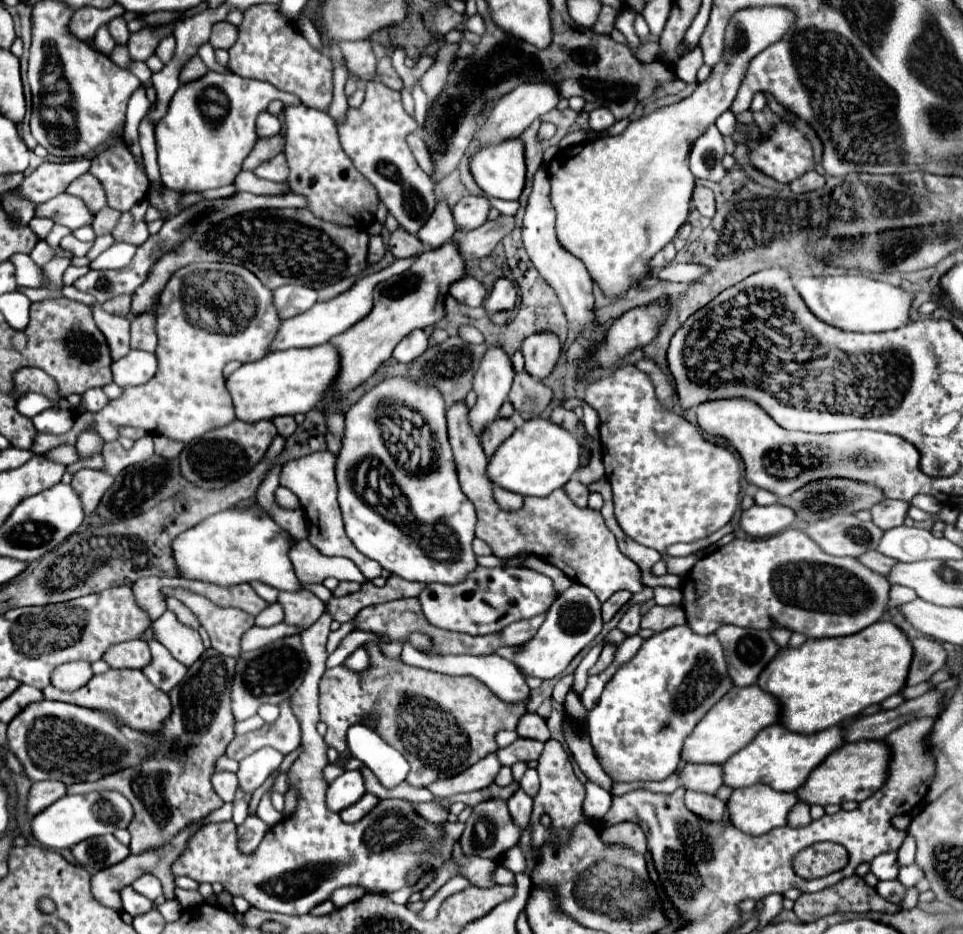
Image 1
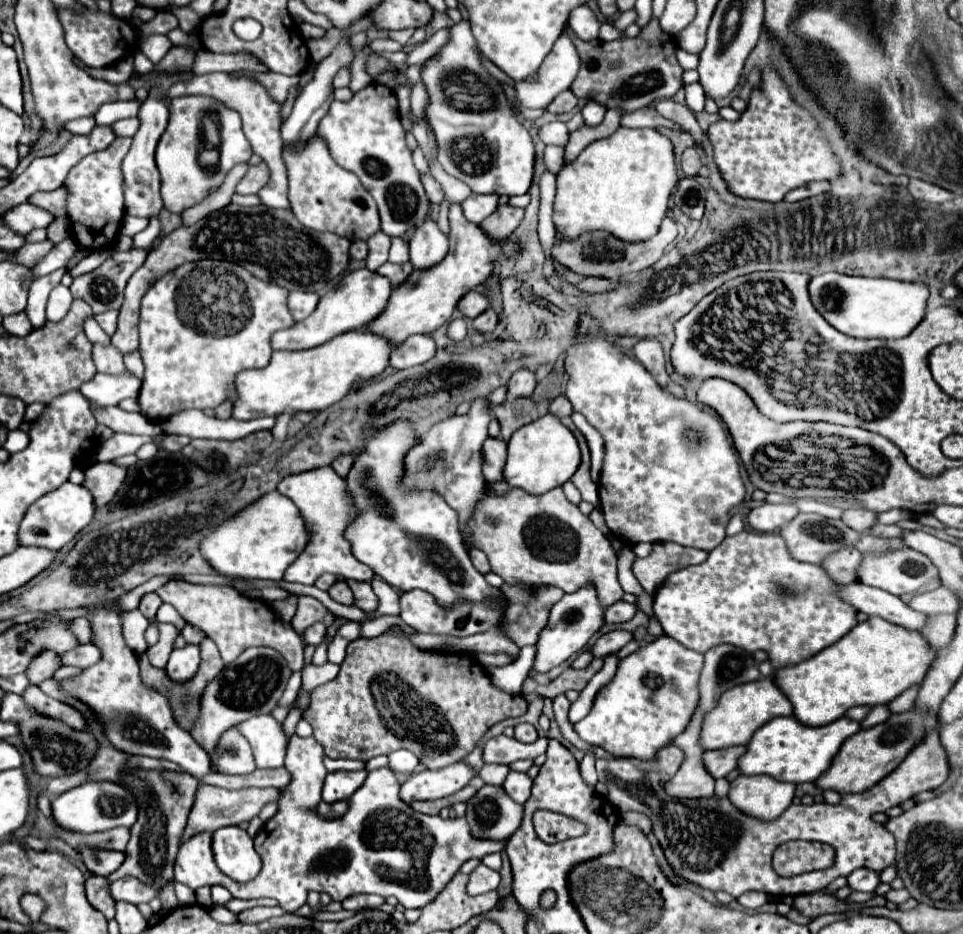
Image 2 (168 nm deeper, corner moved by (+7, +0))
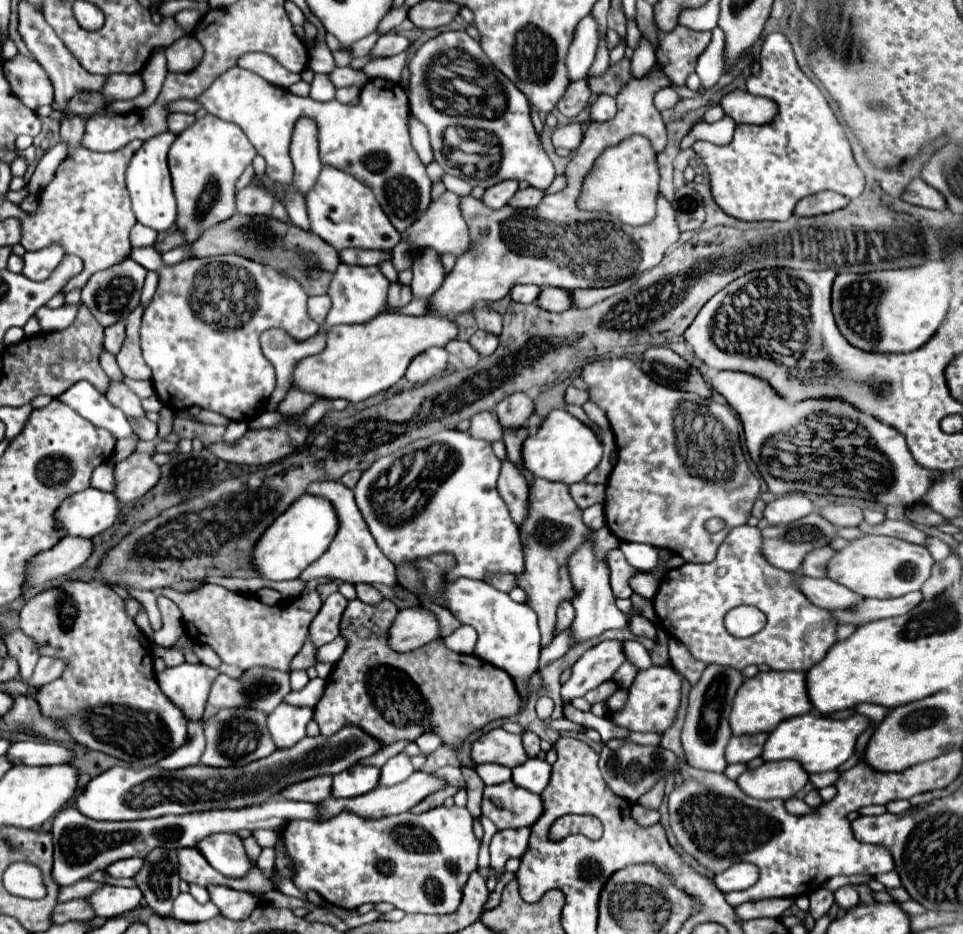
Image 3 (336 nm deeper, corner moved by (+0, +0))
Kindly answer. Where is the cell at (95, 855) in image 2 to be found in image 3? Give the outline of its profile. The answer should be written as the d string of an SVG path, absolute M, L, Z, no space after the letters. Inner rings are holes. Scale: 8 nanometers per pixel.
M129 858L129 860L119 860L117 864L111 864L107 868L107 872L113 876L113 878L133 878L141 866L143 866L143 858Z

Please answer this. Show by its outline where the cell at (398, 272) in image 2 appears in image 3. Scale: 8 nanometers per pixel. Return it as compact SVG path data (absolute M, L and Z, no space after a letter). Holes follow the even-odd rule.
M391 284L389 288L389 296L387 296L387 312L393 312L397 308L403 308L405 304L411 302L411 294L409 294L409 286L401 286L401 284Z

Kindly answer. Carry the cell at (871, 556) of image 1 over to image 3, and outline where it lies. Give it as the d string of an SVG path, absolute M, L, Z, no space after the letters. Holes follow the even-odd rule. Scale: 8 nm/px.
M829 546L823 548L815 548L813 552L809 552L799 568L799 574L803 576L811 576L811 578L825 578L825 564L829 562L829 558L833 556L835 550L831 550Z

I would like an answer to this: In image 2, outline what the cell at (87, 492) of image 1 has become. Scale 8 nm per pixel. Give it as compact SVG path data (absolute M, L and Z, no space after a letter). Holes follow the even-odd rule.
M94 462L84 468L84 488L90 490L96 508L106 506L114 498L114 492L122 486L124 476L126 468L110 462Z

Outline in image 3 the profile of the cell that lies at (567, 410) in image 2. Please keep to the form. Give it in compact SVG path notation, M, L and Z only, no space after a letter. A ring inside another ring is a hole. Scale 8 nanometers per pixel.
M575 386L567 388L567 394L565 394L565 402L567 404L583 406L587 400L589 400L589 392L587 390L581 390L581 388L575 388Z

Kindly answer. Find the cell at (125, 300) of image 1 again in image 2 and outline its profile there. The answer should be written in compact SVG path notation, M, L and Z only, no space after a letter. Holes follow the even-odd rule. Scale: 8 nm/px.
M108 310L108 312L102 312L102 314L96 316L98 324L102 326L102 330L104 330L108 336L112 336L114 330L116 330L116 318L118 318L118 310Z

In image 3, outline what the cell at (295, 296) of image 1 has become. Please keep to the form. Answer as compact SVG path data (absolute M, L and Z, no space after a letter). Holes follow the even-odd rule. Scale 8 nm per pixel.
M329 296L309 298L309 316L311 316L317 324L323 324L323 322L325 322L325 316L327 316L329 308L331 308Z

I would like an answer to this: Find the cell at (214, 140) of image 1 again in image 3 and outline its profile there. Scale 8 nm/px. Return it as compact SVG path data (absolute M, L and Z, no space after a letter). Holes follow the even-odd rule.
M217 116L197 118L193 126L183 130L169 150L169 170L173 178L173 194L177 200L177 230L187 242L195 242L205 230L229 220L235 214L235 184L247 164L257 156L253 144L235 124L229 124ZM209 184L217 186L217 198L205 216L197 216L197 204Z

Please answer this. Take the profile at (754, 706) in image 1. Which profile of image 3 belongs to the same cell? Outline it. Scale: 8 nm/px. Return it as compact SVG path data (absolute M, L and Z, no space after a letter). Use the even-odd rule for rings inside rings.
M767 670L745 680L737 690L731 710L731 730L735 736L771 732L779 722L811 712L813 704L807 696L807 672L777 672Z

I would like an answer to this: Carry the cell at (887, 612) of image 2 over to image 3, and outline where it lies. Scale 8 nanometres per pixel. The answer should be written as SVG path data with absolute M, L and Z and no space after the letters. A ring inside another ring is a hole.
M797 576L795 586L801 588L801 592L811 600L811 604L819 608L853 608L857 600L863 600L855 592L849 592L849 588L841 588L841 584L829 582L829 578Z

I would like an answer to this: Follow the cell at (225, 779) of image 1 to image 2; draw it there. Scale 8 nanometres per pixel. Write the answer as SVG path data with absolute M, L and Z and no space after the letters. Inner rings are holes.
M96 604L100 610L90 618L94 626L94 644L102 648L102 660L90 668L86 668L80 676L64 680L62 686L70 694L78 696L82 702L92 706L98 716L104 722L104 734L108 740L128 752L128 754L140 754L140 756L152 756L152 758L166 758L174 764L178 764L182 770L192 774L194 778L204 778L210 774L210 758L202 748L194 742L190 734L186 734L172 718L172 710L168 706L168 700L146 688L140 682L138 674L138 658L136 654L126 646L122 638L122 626L118 612L104 610L104 604Z

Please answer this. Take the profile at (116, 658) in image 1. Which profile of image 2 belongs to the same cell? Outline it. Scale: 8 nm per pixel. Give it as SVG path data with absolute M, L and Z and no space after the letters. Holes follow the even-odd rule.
M82 644L74 652L66 652L66 656L62 656L64 666L80 666L80 668L94 666L100 660L102 660L102 650L94 644Z

